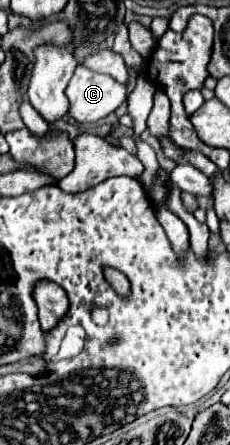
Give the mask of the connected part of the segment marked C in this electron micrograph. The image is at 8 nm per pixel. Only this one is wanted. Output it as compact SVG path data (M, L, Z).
M76 66L66 94L70 100L70 118L76 122L98 122L126 100L126 86L106 74Z

